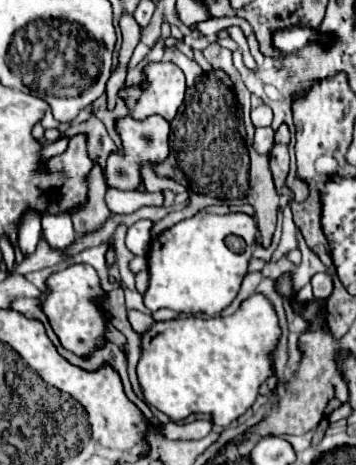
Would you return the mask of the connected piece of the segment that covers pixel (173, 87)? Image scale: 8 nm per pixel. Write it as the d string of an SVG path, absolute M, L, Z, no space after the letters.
M159 61L159 63L149 63L145 67L143 73L143 81L147 81L147 87L141 87L141 83L131 85L131 87L123 87L119 91L119 97L125 101L127 111L133 119L145 119L149 115L161 115L165 121L171 121L177 115L177 109L181 107L181 103L185 101L185 75L183 71L171 63L171 61Z

